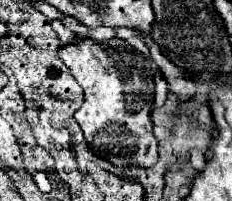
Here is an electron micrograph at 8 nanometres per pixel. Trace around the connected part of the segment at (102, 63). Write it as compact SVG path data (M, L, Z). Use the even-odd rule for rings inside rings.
M83 39L69 43L57 51L59 59L71 69L73 77L85 91L81 109L75 111L75 119L81 125L87 145L95 155L109 159L113 165L141 165L153 167L157 161L157 139L153 135L151 109L153 109L153 69L135 65L137 51L117 45L117 41L95 43Z

